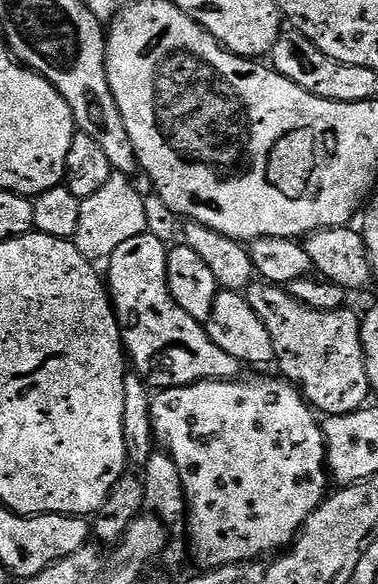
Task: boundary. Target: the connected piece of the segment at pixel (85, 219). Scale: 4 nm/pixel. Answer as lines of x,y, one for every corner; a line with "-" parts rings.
112,174
109,182
97,190
97,194
81,201
81,218
73,242
86,260
106,261
117,250
117,246
148,231
147,204
143,201
142,194
131,185
131,179
127,174

